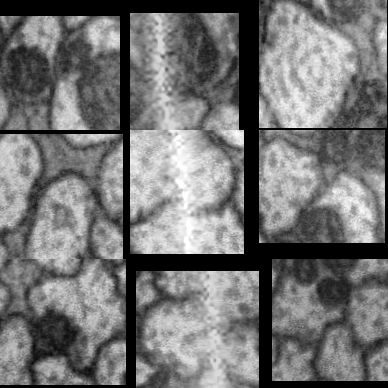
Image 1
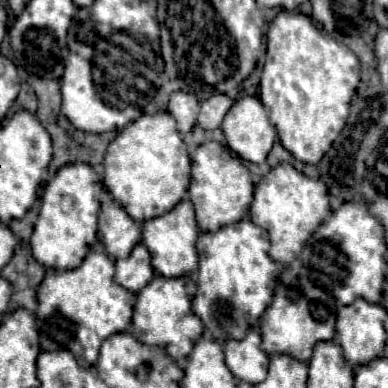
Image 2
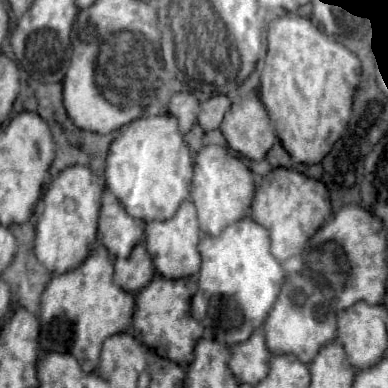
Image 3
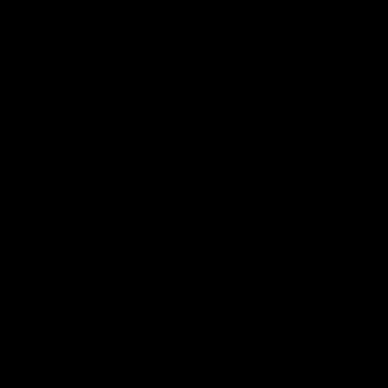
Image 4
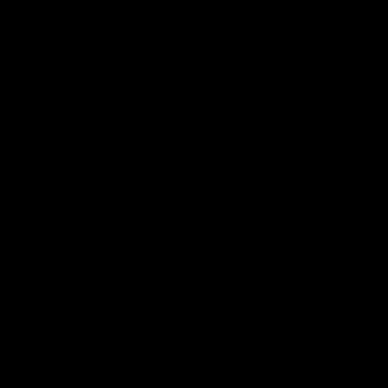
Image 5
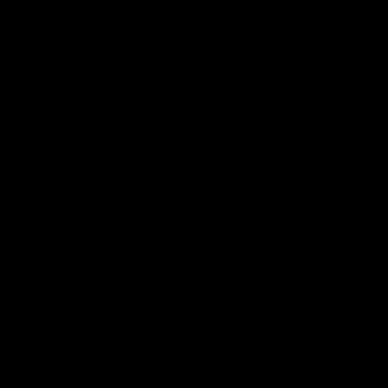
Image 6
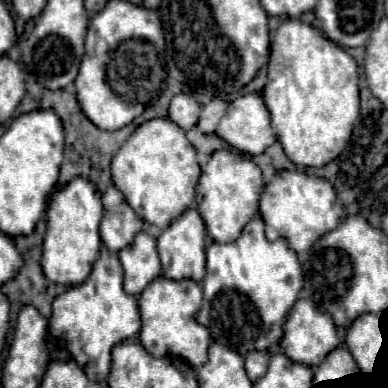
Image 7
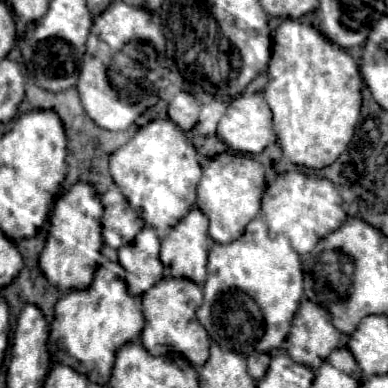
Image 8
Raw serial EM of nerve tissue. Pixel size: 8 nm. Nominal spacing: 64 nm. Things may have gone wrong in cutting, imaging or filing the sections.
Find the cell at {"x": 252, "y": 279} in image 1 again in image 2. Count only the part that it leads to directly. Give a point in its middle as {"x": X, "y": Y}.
{"x": 237, "y": 280}

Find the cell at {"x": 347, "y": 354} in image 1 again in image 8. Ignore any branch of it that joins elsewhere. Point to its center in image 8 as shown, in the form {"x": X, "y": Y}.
{"x": 336, "y": 384}

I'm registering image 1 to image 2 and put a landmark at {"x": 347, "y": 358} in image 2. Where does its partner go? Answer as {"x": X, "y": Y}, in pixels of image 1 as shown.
{"x": 359, "y": 341}

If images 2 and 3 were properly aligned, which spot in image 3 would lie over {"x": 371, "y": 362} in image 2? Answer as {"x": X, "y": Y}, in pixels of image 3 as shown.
{"x": 371, "y": 362}

